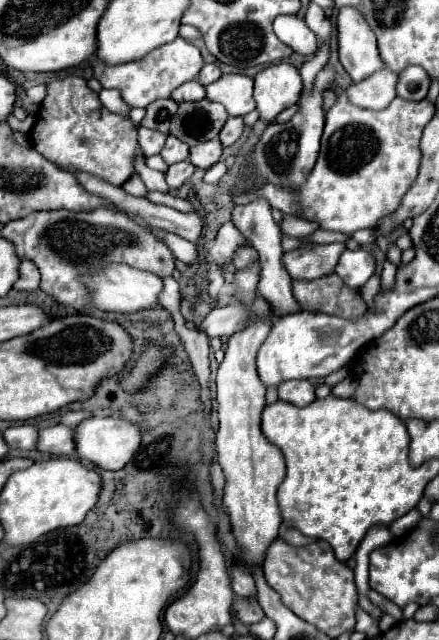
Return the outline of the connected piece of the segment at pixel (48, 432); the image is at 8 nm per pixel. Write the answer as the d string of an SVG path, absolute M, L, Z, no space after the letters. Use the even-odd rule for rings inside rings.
M53 425L39 431L37 437L37 451L49 453L55 457L69 457L75 453L73 431L65 425Z

